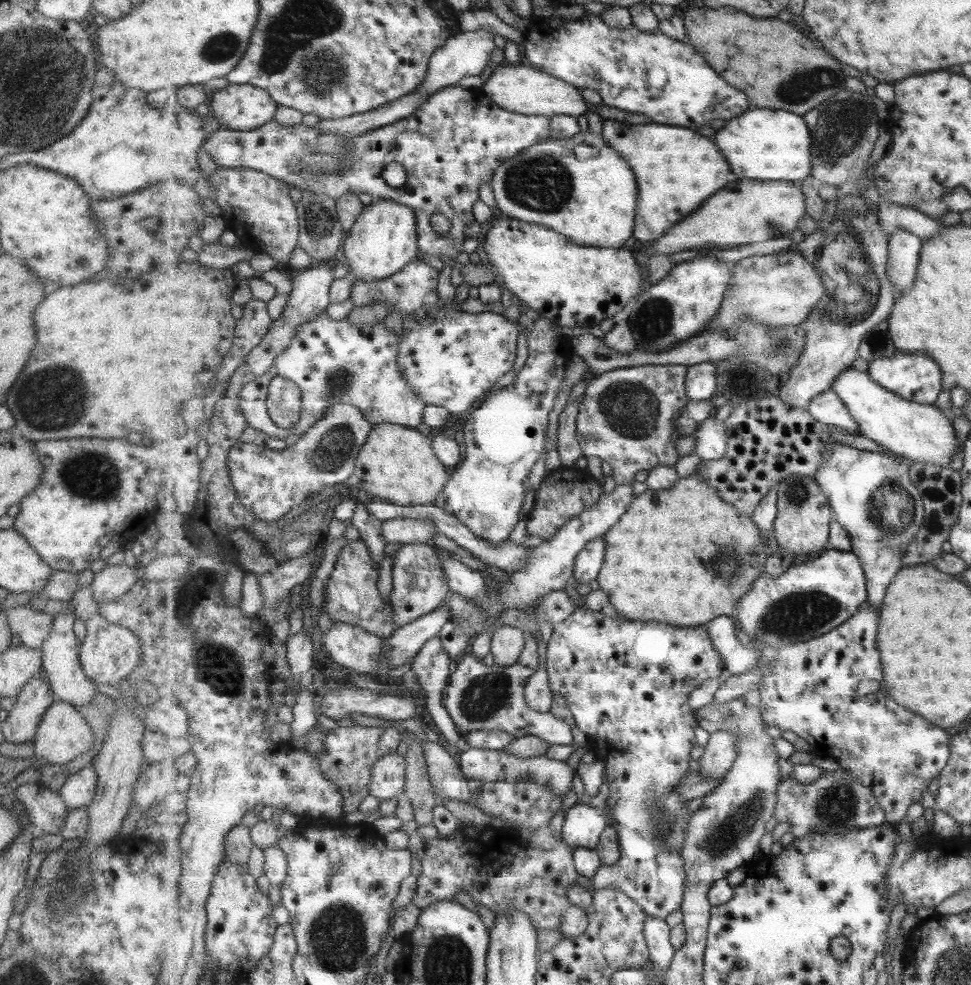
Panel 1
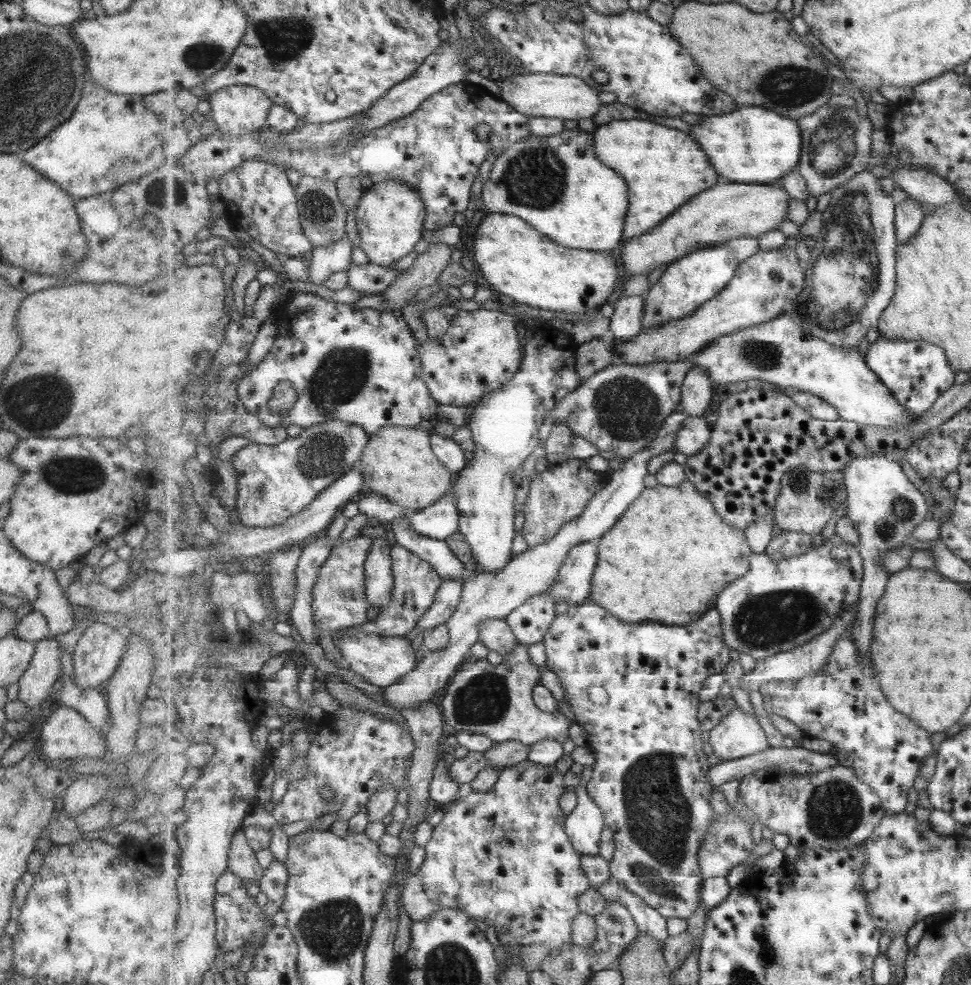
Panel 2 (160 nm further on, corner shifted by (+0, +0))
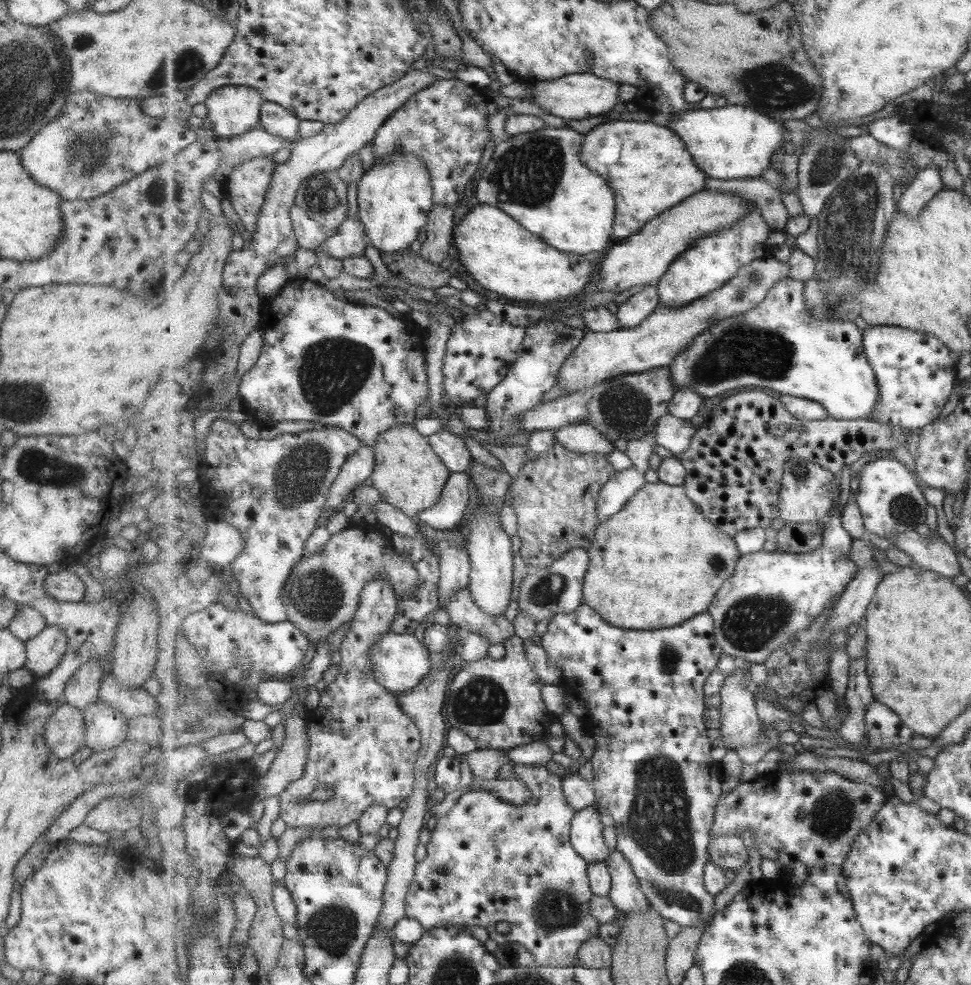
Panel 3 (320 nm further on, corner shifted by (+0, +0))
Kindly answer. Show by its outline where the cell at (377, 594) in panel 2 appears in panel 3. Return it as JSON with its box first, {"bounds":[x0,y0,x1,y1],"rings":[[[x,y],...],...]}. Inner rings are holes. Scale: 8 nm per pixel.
{"bounds":[279,574,423,830],"rings":[[[384,574],[369,582],[363,590],[360,608],[339,647],[341,662],[337,680],[329,684],[321,693],[319,705],[313,710],[315,720],[306,719],[310,743],[305,776],[293,782],[279,796],[280,818],[291,828],[310,827],[315,830],[317,827],[322,829],[347,827],[358,822],[371,806],[381,805],[393,810],[415,792],[415,781],[417,781],[415,772],[423,744],[422,732],[411,716],[403,710],[398,695],[377,682],[372,659],[373,647],[381,640],[381,636],[392,632],[399,601],[396,588],[393,588],[393,584]],[[319,784],[324,784],[333,790],[333,796],[326,802],[309,799],[309,795],[319,788]],[[299,798],[305,798],[305,805],[299,803]]]}

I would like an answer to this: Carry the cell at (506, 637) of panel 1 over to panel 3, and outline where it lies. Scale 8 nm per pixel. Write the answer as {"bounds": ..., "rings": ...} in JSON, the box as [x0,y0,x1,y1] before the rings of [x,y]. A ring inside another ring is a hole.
{"bounds":[443,588,516,644],"rings":[[[461,588],[446,602],[443,608],[451,622],[461,625],[465,632],[484,636],[491,644],[505,642],[516,634],[514,623],[504,616],[489,616],[477,606],[469,588]]]}

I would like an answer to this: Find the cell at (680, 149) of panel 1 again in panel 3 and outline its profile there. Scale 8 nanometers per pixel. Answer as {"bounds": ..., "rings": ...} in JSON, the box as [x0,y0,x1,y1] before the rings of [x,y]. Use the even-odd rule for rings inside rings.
{"bounds":[580,118,709,241],"rings":[[[647,118],[617,120],[596,126],[584,135],[580,158],[585,166],[601,174],[617,194],[617,216],[612,232],[614,241],[639,233],[648,221],[703,190],[707,184],[705,178],[709,178],[695,166],[685,142],[673,130],[657,126]],[[625,144],[631,150],[625,152]]]}

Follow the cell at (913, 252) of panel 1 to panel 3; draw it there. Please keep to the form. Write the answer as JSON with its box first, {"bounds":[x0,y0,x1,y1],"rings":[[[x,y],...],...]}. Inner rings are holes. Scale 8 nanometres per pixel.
{"bounds":[898,164,944,217],"rings":[[[929,164],[916,174],[911,184],[904,190],[898,203],[898,210],[916,217],[931,198],[942,191],[944,187],[939,168],[937,165]]]}

